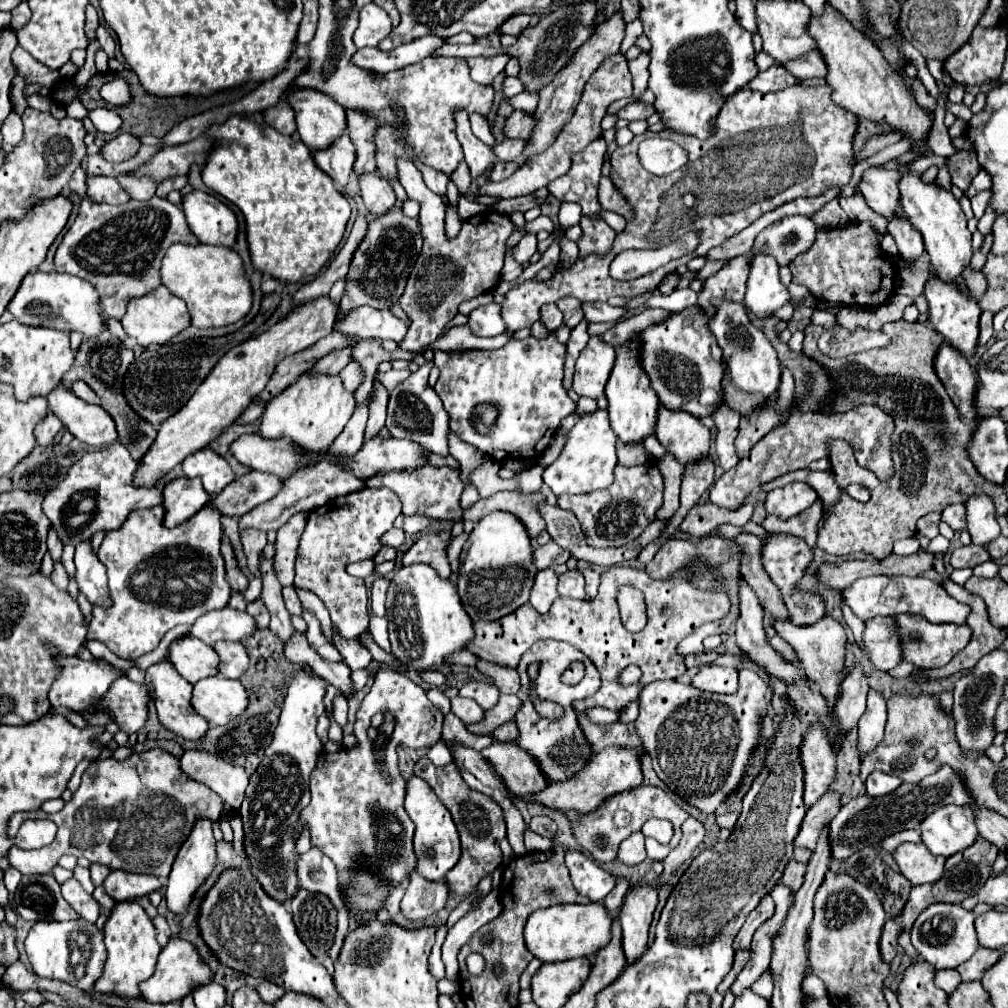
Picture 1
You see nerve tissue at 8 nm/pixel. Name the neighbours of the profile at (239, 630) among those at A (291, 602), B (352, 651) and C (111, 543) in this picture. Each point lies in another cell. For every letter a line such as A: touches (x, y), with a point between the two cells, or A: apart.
A: apart
B: apart
C: touches (209, 611)

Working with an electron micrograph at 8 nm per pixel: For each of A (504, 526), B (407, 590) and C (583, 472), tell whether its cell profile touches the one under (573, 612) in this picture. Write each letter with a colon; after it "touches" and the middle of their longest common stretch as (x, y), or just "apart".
A: touches (502, 616)
B: touches (473, 635)
C: apart

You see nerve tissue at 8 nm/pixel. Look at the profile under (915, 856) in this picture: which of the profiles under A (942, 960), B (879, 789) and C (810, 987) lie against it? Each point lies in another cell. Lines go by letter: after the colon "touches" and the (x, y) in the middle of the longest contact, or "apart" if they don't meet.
A: apart
B: apart
C: apart

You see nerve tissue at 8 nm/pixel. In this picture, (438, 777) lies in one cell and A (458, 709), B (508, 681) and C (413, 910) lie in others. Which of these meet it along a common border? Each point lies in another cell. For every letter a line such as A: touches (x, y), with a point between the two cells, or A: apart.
A: apart
B: apart
C: touches (447, 888)

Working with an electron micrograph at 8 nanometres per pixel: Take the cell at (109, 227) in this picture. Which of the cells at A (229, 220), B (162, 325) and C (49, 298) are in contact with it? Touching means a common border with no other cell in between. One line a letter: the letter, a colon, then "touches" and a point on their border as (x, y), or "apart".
A: touches (188, 224)
B: touches (135, 297)
C: touches (91, 286)

